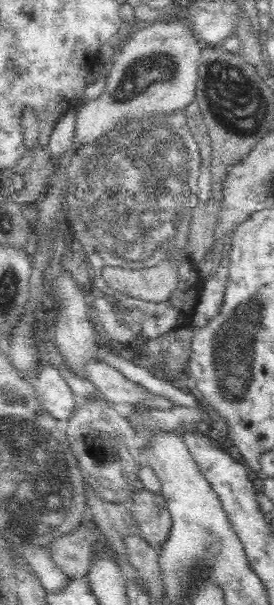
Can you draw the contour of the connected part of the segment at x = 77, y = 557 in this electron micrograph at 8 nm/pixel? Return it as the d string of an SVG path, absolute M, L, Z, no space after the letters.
M73 528L59 538L51 540L55 543L55 547L50 556L65 575L85 576L88 570L91 544L95 541L95 537L96 531Z

